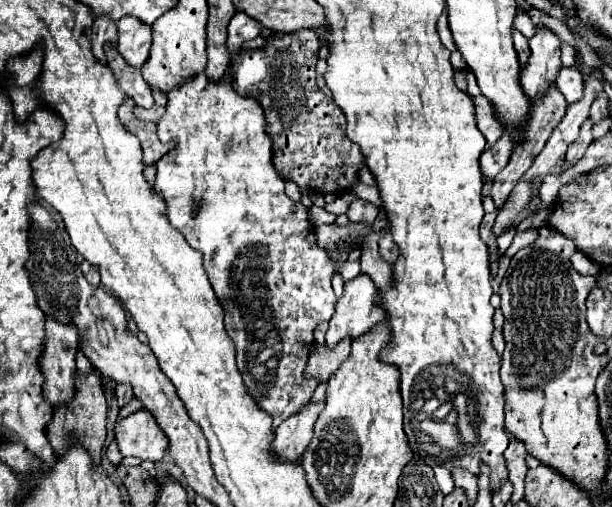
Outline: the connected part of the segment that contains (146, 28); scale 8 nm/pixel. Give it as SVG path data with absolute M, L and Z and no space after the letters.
M121 17L117 21L117 27L117 51L129 65L141 67L149 57L149 47L153 39L151 25L143 25L143 21L139 21L137 17Z

